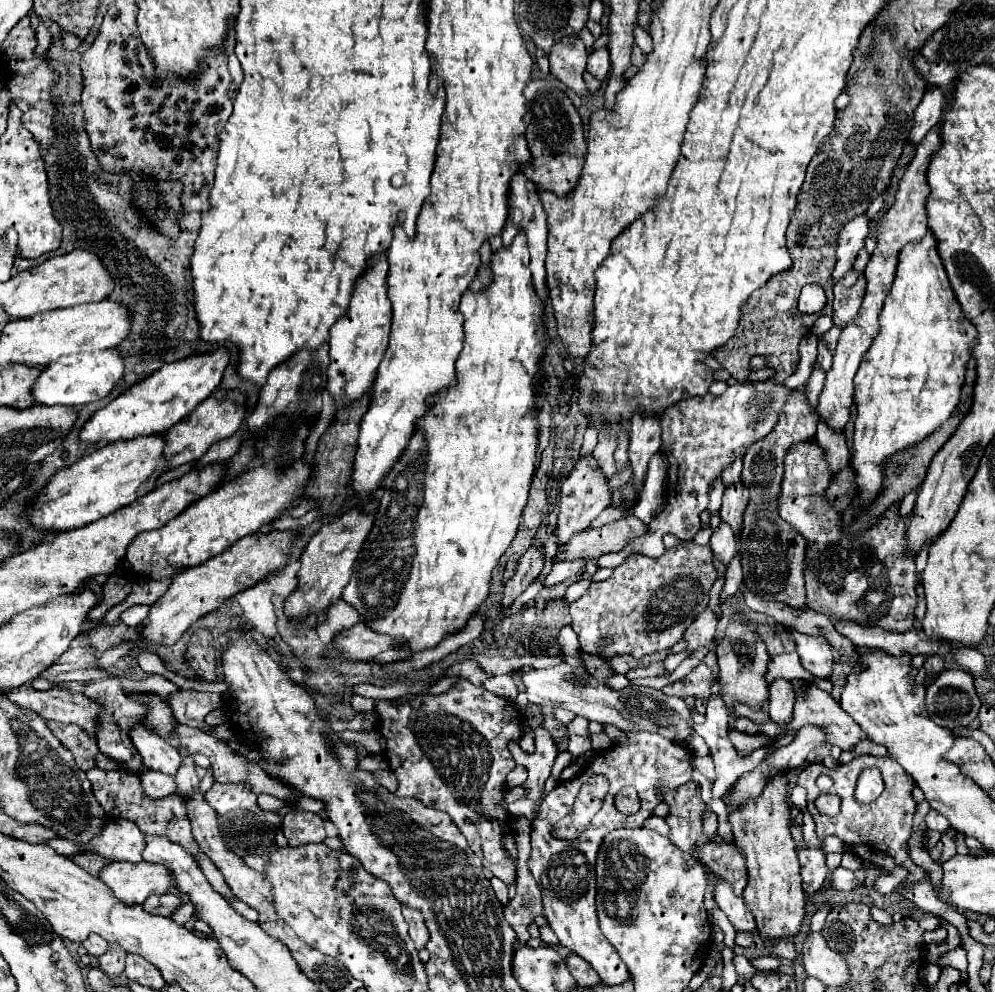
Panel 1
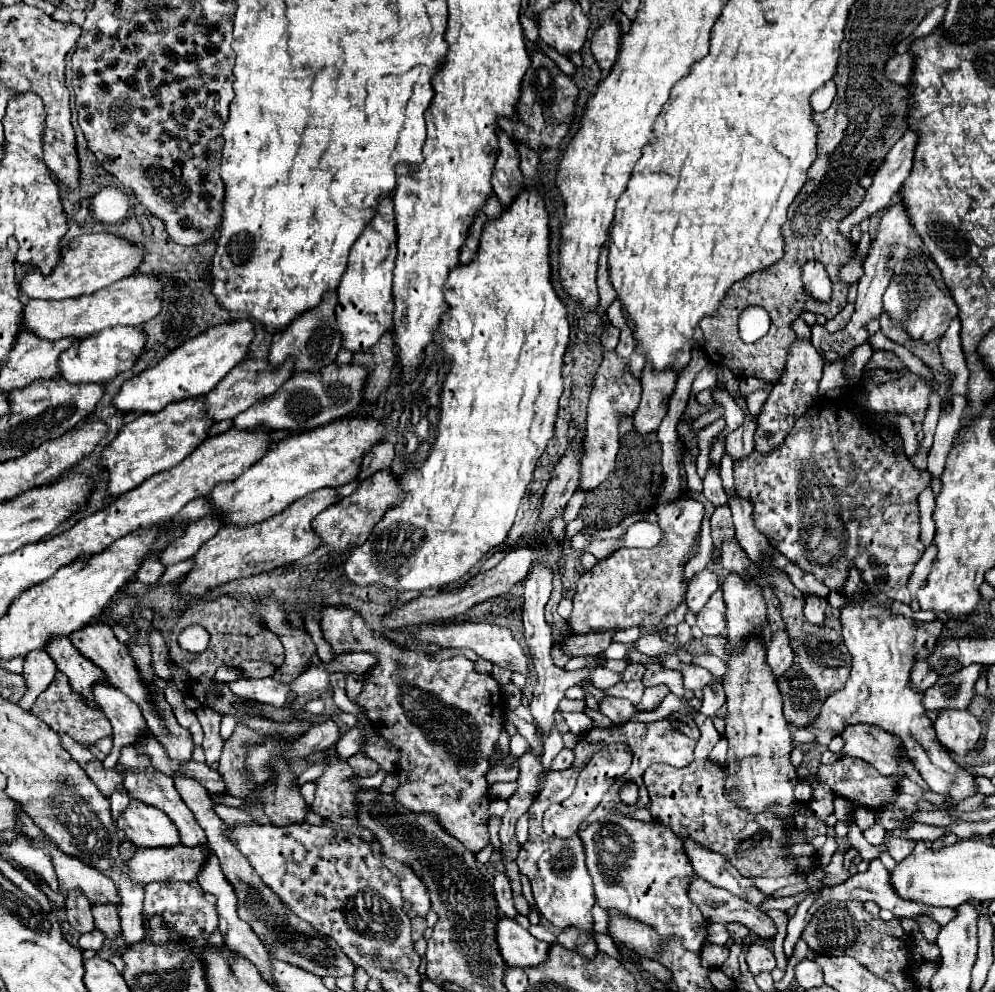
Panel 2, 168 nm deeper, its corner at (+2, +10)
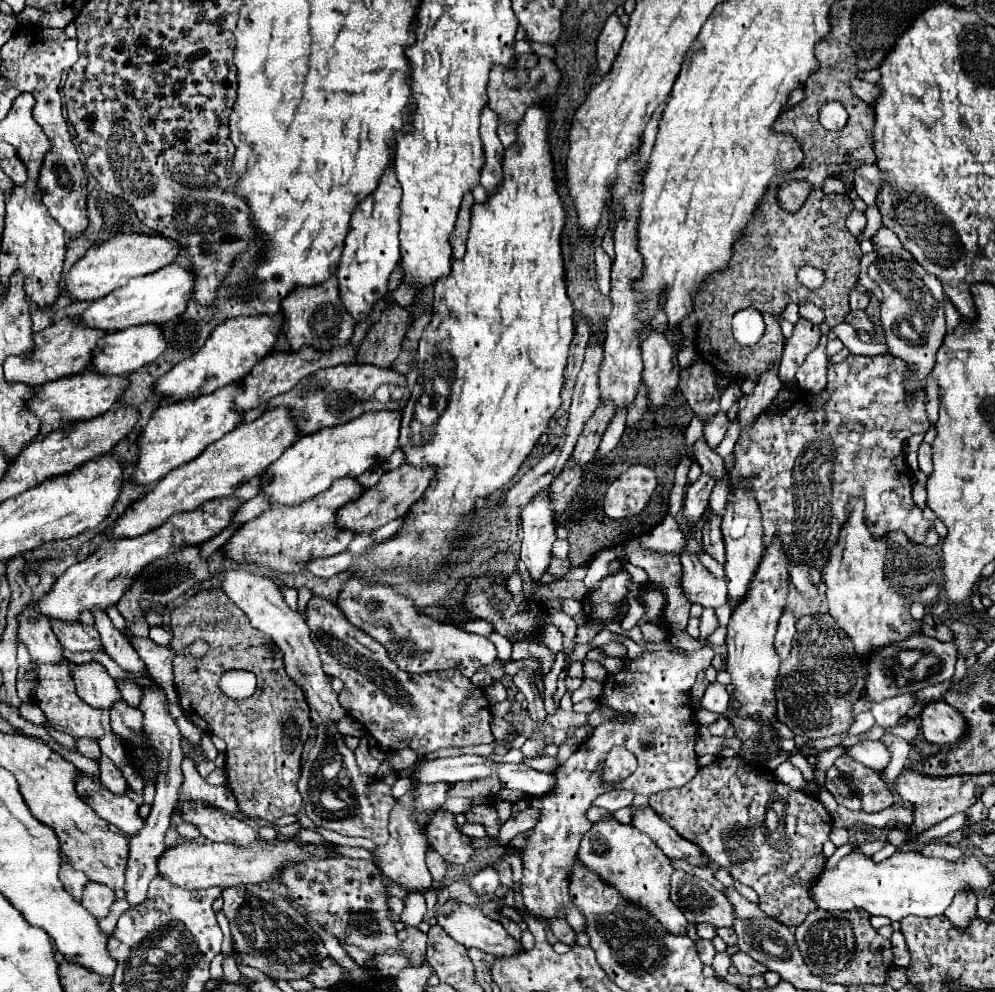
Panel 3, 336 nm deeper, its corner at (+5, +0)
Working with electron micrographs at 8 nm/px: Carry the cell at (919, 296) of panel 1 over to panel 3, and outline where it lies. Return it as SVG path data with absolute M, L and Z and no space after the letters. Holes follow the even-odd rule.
M869 254L863 255L864 259L866 258L867 261L865 263L865 266L861 266L861 260L860 260L860 274L858 278L858 283L863 285L866 288L866 291L871 291L875 297L881 301L883 299L883 293L881 292L881 289L877 286L875 282L869 278L868 275L868 267L869 267Z

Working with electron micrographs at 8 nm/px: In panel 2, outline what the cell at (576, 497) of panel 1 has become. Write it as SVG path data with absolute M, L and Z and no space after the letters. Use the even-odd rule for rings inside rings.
M608 352L598 366L592 382L592 396L588 402L588 422L584 430L584 452L580 456L580 482L578 488L584 494L592 494L598 486L608 480L614 472L614 460L618 454L618 420L620 416L632 416L640 404L640 382L632 378L626 362L616 354Z

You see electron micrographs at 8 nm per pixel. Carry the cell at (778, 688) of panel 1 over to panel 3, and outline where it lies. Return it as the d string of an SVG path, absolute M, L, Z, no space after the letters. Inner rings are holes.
M785 610L781 620L779 620L779 628L777 628L777 636L775 636L775 648L779 652L779 658L785 660L791 652L791 642L793 642L793 636L795 636L795 624L797 624L797 618L791 610Z

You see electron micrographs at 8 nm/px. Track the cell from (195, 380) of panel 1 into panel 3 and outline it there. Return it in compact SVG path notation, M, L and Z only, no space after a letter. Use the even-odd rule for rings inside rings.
M279 310L273 316L251 314L251 316L229 318L223 324L219 324L215 332L211 332L205 346L193 358L179 362L177 366L173 366L171 372L159 378L155 388L161 394L171 396L175 398L175 402L179 402L179 400L189 400L189 398L197 398L203 394L211 394L221 386L239 382L247 376L247 372L251 372L251 368L263 356L267 356L273 350L281 328L283 328L283 310Z

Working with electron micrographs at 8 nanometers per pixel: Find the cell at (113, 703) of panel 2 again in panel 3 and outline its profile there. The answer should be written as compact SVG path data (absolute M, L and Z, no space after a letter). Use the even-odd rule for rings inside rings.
M95 660L75 664L75 668L71 668L71 676L79 698L93 708L111 708L113 702L121 700L115 680L107 674L107 668Z

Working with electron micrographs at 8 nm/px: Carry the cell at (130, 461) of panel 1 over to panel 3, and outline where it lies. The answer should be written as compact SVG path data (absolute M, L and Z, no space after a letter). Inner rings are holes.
M233 382L211 394L197 396L195 400L181 400L181 402L157 408L139 438L141 456L131 480L143 486L157 484L171 470L195 460L209 444L213 444L215 440L231 432L237 424L241 424L245 412L235 412L237 394L239 394L239 382Z

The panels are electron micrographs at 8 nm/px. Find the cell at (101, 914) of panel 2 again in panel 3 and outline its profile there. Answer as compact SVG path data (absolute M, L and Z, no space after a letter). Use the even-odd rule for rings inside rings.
M87 882L83 888L83 906L97 918L105 918L113 904L113 890L99 882Z

